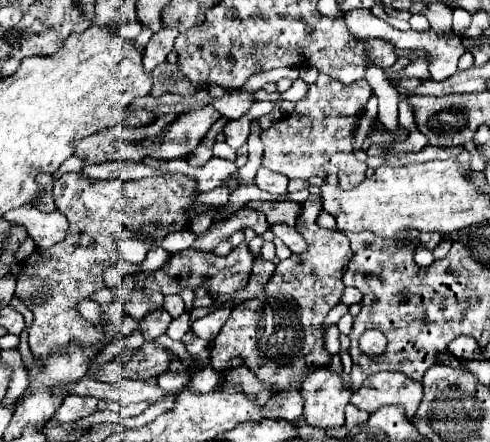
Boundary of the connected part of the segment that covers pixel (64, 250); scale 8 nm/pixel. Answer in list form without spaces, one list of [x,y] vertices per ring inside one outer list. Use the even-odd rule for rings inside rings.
[[[66,173],[60,179],[54,181],[52,197],[56,201],[56,209],[68,217],[68,233],[66,239],[60,241],[58,245],[52,245],[50,249],[36,249],[28,259],[20,263],[20,273],[16,275],[16,297],[34,313],[34,323],[30,327],[30,351],[36,359],[46,359],[54,353],[66,353],[68,343],[78,343],[82,347],[92,347],[96,343],[102,343],[106,333],[102,327],[86,321],[80,311],[78,303],[84,299],[92,299],[92,295],[106,285],[104,281],[104,271],[116,263],[118,251],[118,241],[124,237],[136,237],[136,235],[146,235],[146,237],[156,237],[156,245],[164,241],[164,237],[170,231],[184,231],[192,223],[192,213],[202,215],[210,213],[214,217],[226,217],[228,213],[220,207],[206,207],[206,211],[198,211],[194,207],[196,197],[200,195],[196,181],[182,175],[182,173],[170,173],[170,175],[158,175],[158,177],[148,177],[148,179],[138,179],[138,181],[90,181],[84,179],[80,173]],[[40,289],[48,289],[48,299],[42,305],[36,305],[32,301],[32,295],[38,293]]]

